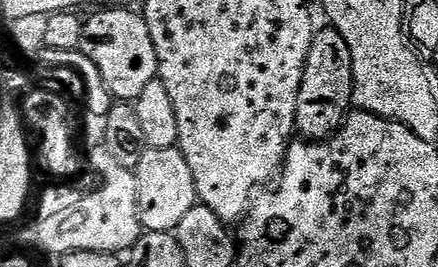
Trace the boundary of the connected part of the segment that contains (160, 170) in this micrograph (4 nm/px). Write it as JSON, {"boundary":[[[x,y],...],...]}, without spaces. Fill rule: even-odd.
{"boundary":[[[178,148],[144,149],[141,160],[133,167],[137,180],[137,216],[144,231],[173,232],[177,224],[197,204],[193,172]]]}

